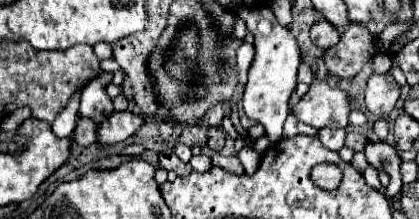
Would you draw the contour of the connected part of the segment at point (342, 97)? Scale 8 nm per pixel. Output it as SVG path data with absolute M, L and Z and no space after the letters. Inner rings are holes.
M313 80L309 92L291 108L293 116L313 128L345 128L349 118L349 98L343 90Z

